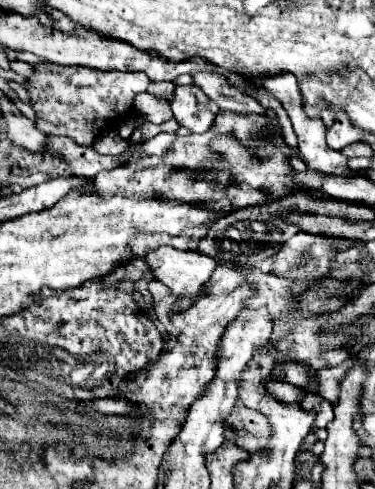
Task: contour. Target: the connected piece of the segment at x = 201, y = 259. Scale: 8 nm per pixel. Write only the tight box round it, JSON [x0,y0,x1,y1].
[145,246,217,300]

